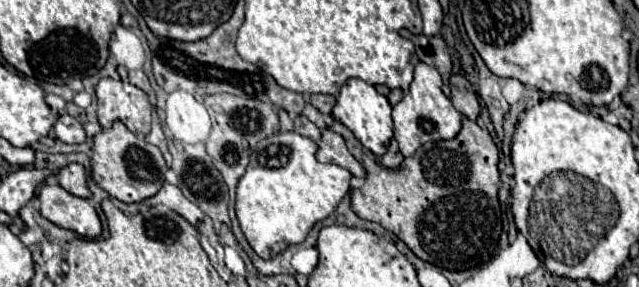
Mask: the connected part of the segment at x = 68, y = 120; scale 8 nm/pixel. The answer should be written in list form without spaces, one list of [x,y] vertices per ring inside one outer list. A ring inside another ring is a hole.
[[[67,113],[59,115],[57,123],[53,125],[53,131],[55,131],[55,137],[63,143],[83,143],[85,141],[85,131],[81,123]]]

